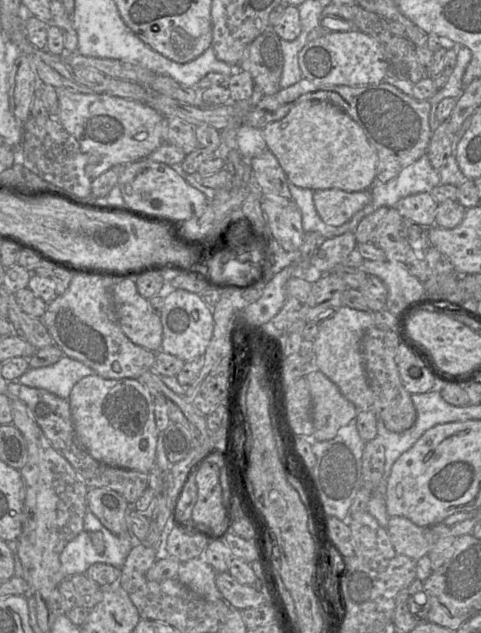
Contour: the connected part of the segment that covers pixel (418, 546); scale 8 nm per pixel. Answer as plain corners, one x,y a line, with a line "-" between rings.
391,516
386,531
396,553
414,560
428,555
432,571
440,568
455,550
457,537
443,523
420,527
403,516

